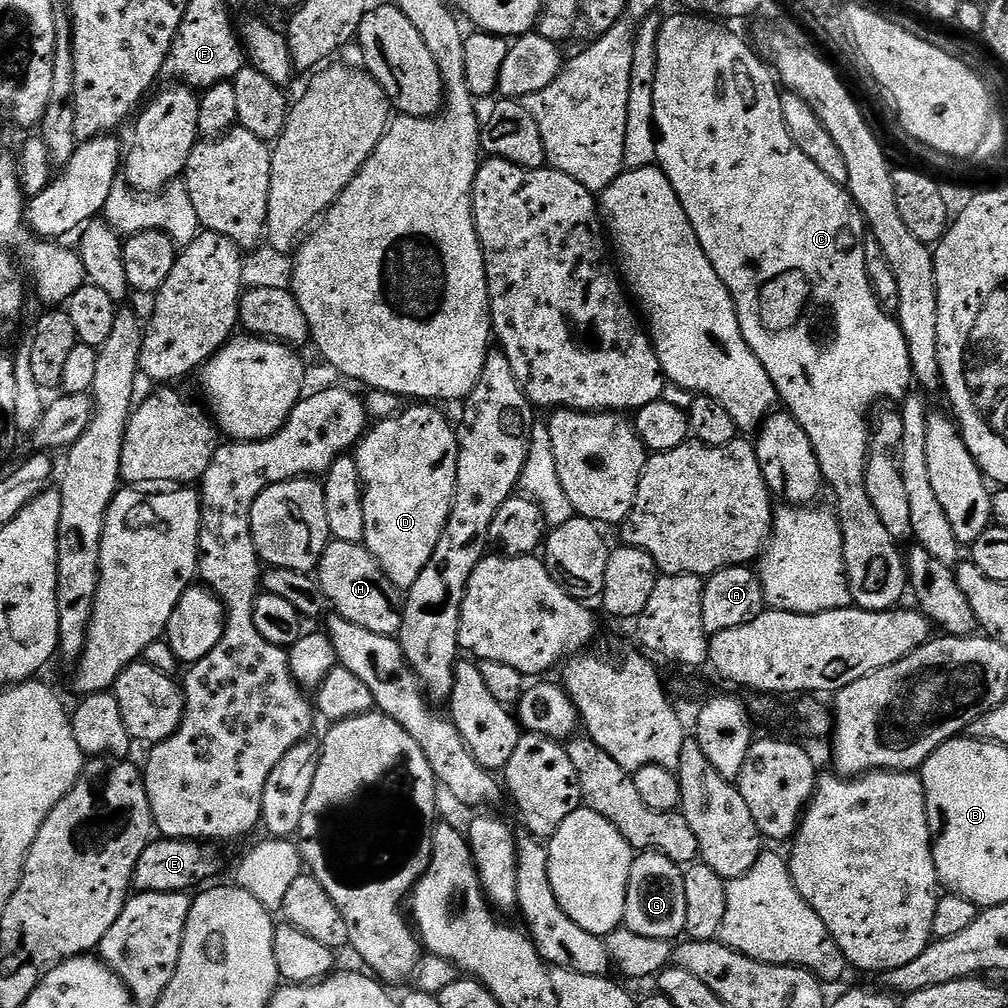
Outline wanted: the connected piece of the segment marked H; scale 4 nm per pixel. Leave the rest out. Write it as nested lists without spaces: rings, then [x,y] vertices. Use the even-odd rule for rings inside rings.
[[[341,540],[329,542],[320,559],[318,579],[335,615],[354,622],[354,626],[374,630],[374,634],[396,636],[399,633],[404,617],[401,589],[388,581],[382,566],[378,566],[363,544]]]

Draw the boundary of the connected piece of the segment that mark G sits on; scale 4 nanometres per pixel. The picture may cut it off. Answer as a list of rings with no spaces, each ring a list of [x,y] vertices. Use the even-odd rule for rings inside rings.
[[[641,852],[635,857],[630,866],[630,878],[626,890],[626,910],[624,911],[623,927],[634,934],[642,934],[642,938],[662,938],[675,941],[676,935],[681,935],[686,926],[686,886],[681,865],[670,862],[657,852]]]

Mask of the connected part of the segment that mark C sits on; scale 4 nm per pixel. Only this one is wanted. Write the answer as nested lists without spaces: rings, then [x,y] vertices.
[[[680,14],[665,19],[660,26],[658,46],[656,47],[656,73],[654,74],[654,122],[656,123],[656,164],[666,174],[670,186],[674,186],[674,194],[678,194],[678,202],[682,202],[682,210],[686,210],[686,218],[694,226],[694,234],[698,234],[698,242],[702,242],[702,250],[706,250],[706,258],[710,258],[710,266],[714,266],[714,274],[722,278],[726,290],[732,295],[732,301],[738,314],[738,326],[742,330],[742,338],[750,346],[750,350],[766,366],[766,374],[776,387],[779,403],[806,430],[810,442],[814,446],[814,454],[818,454],[818,466],[824,475],[824,483],[836,495],[834,511],[840,522],[844,535],[844,575],[848,577],[848,588],[852,592],[852,604],[871,612],[886,612],[901,603],[900,600],[909,591],[908,569],[905,557],[899,552],[899,547],[864,548],[864,512],[866,516],[866,497],[864,494],[864,467],[868,464],[870,451],[870,411],[875,409],[879,400],[884,402],[900,402],[909,395],[913,387],[910,352],[895,315],[884,312],[878,302],[874,290],[870,286],[870,278],[866,274],[866,258],[861,247],[866,235],[864,215],[858,210],[856,203],[845,185],[834,182],[798,150],[794,138],[790,138],[790,130],[786,130],[786,118],[782,118],[782,95],[778,87],[777,77],[773,69],[754,51],[753,45],[748,44],[740,36],[731,32],[731,27],[717,22],[707,16],[695,14]]]

